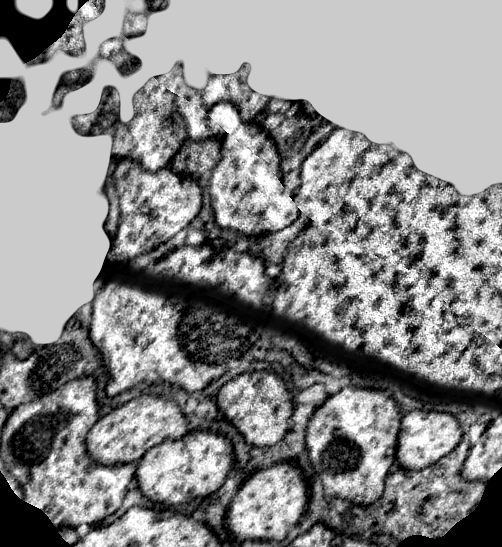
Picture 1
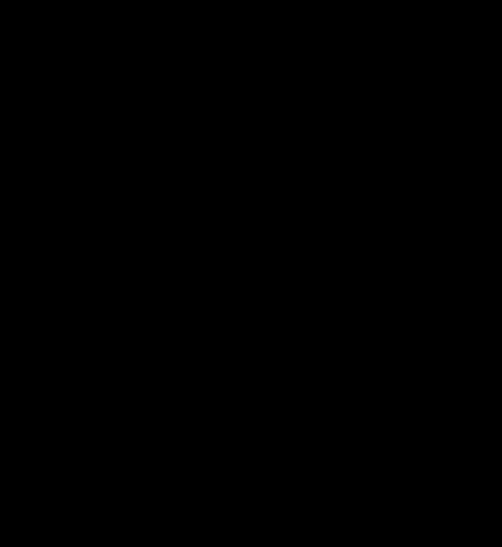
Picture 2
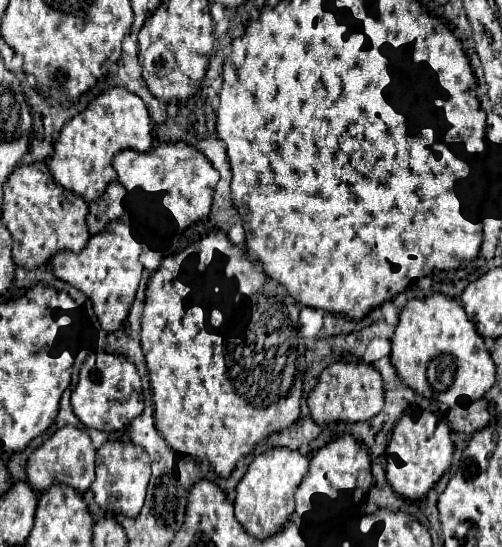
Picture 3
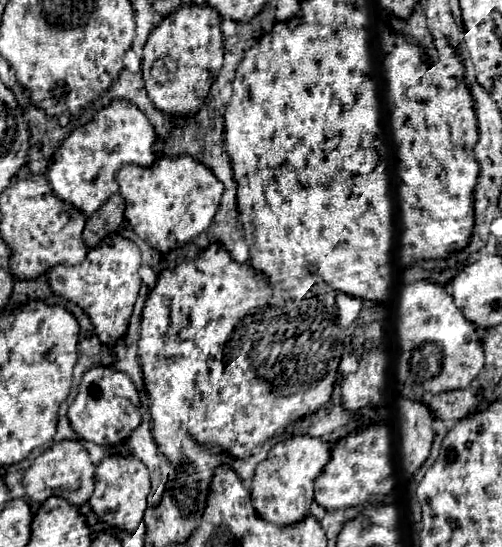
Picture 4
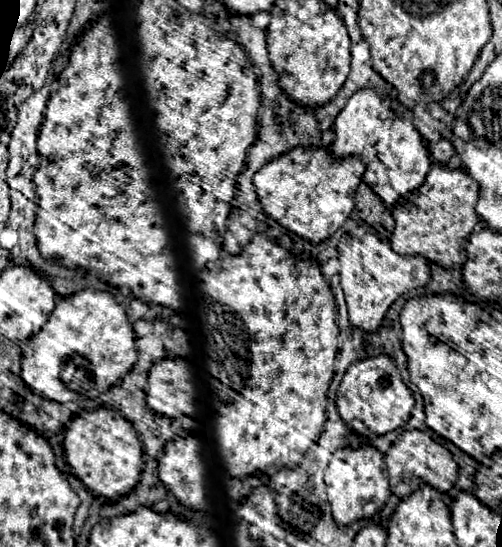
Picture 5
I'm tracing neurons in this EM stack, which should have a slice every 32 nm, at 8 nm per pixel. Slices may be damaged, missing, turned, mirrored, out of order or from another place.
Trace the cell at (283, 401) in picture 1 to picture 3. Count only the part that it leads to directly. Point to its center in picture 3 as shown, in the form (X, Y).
(346, 392)

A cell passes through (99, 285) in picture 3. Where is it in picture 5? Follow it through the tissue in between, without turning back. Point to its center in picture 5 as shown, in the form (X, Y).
(371, 276)

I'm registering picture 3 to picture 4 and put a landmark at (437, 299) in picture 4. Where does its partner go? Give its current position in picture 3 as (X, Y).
(448, 312)

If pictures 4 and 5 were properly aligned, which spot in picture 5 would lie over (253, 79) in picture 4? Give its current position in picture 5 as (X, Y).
(229, 70)

